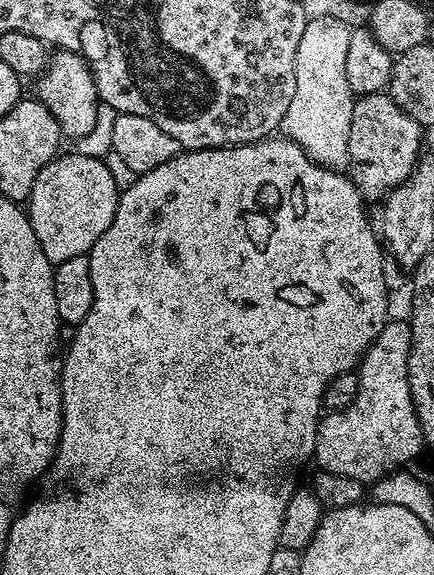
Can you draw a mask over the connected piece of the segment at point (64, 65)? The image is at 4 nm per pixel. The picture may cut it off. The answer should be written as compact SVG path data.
M56 51L51 54L43 72L35 78L35 100L40 101L58 119L60 132L65 138L79 139L94 127L96 118L102 113L102 105L96 94L92 68L79 53Z

